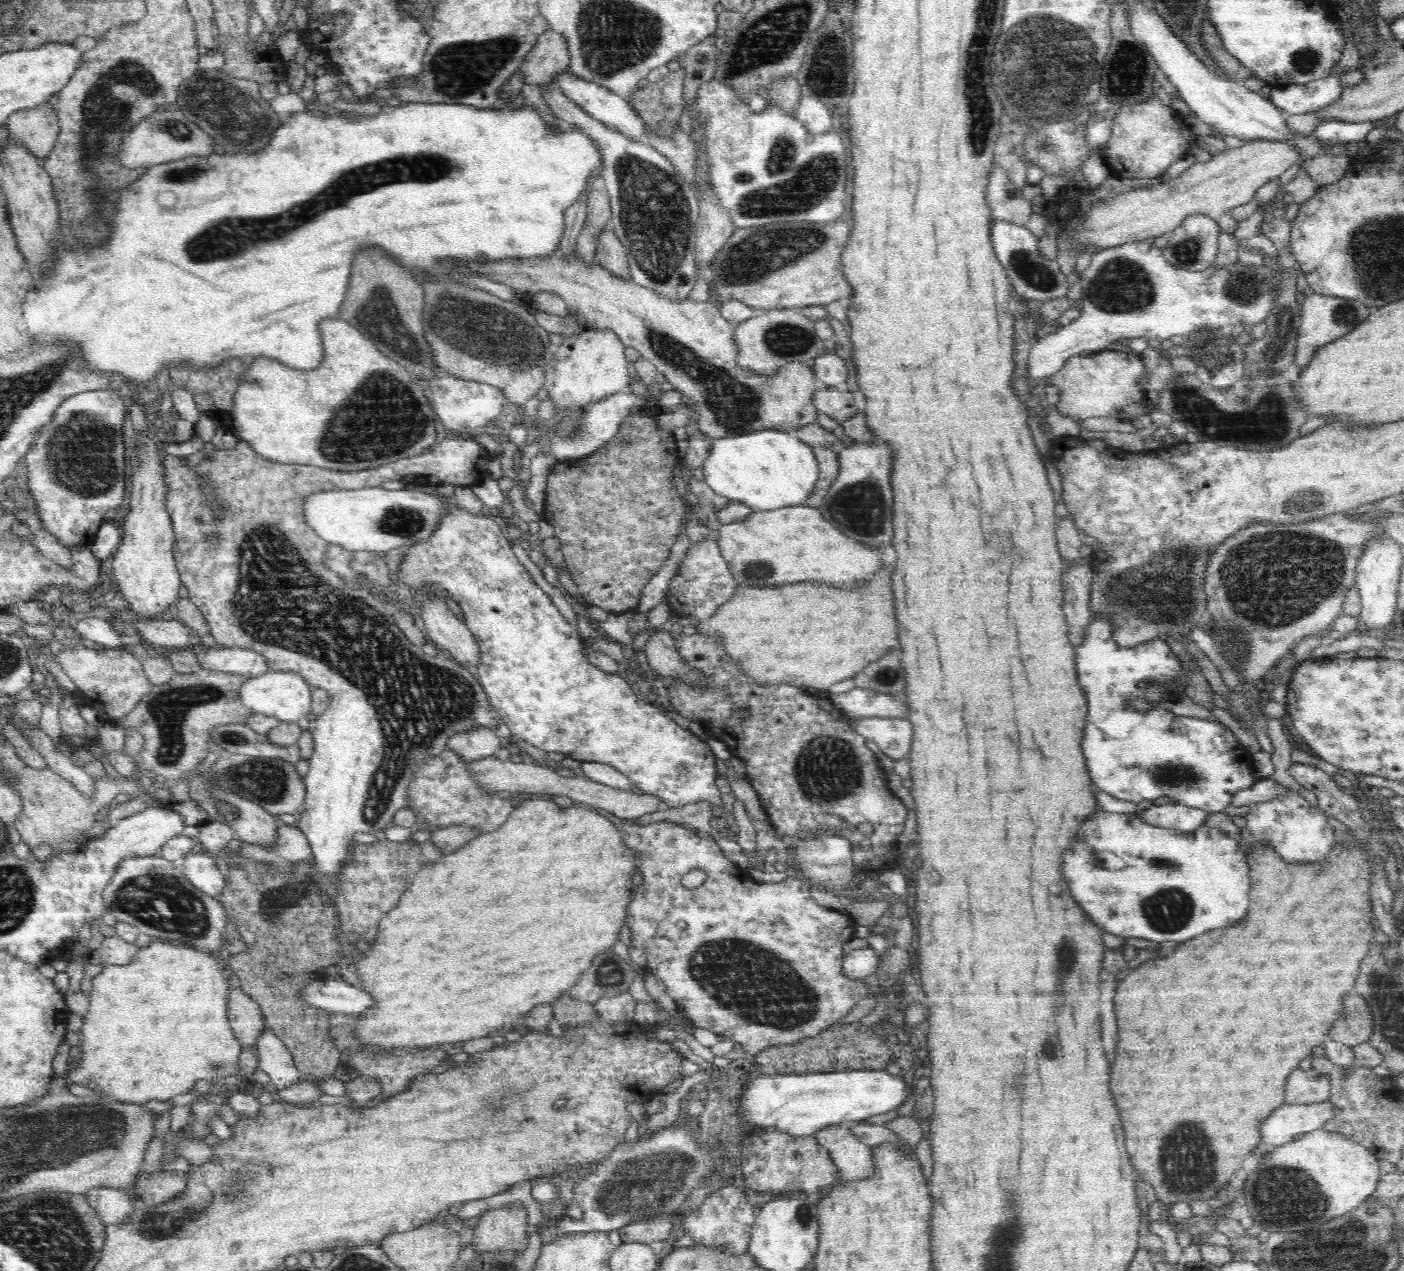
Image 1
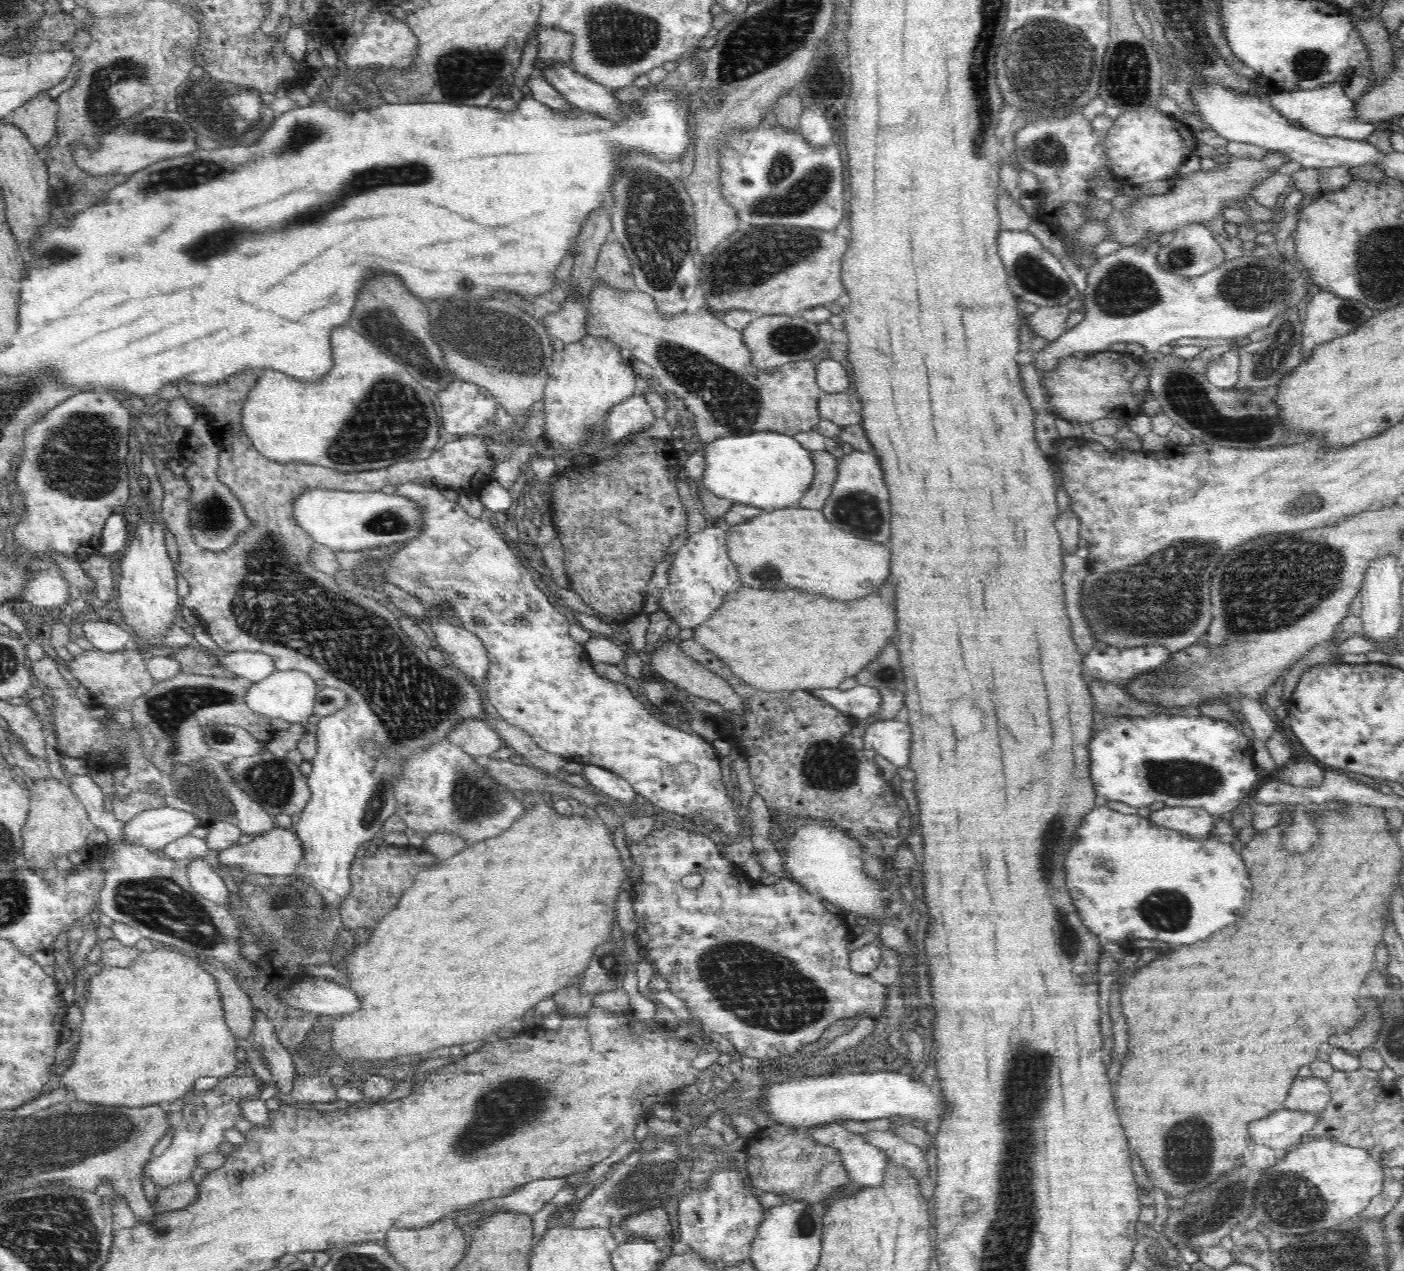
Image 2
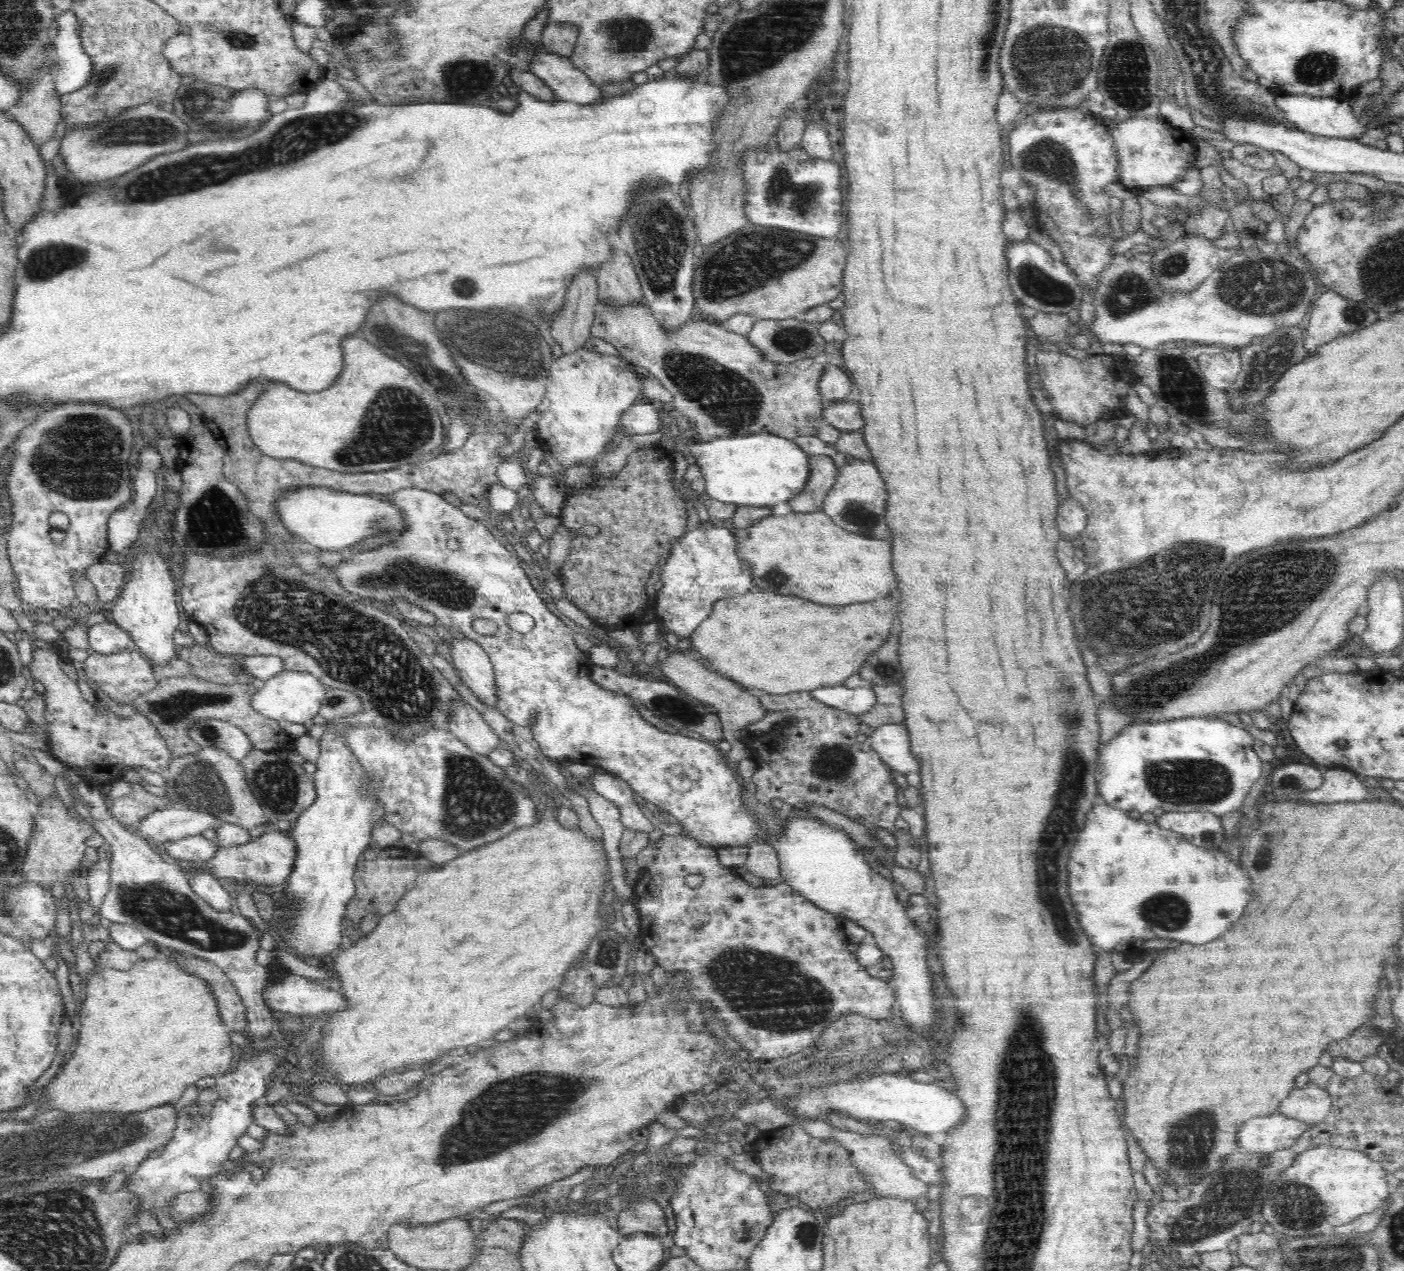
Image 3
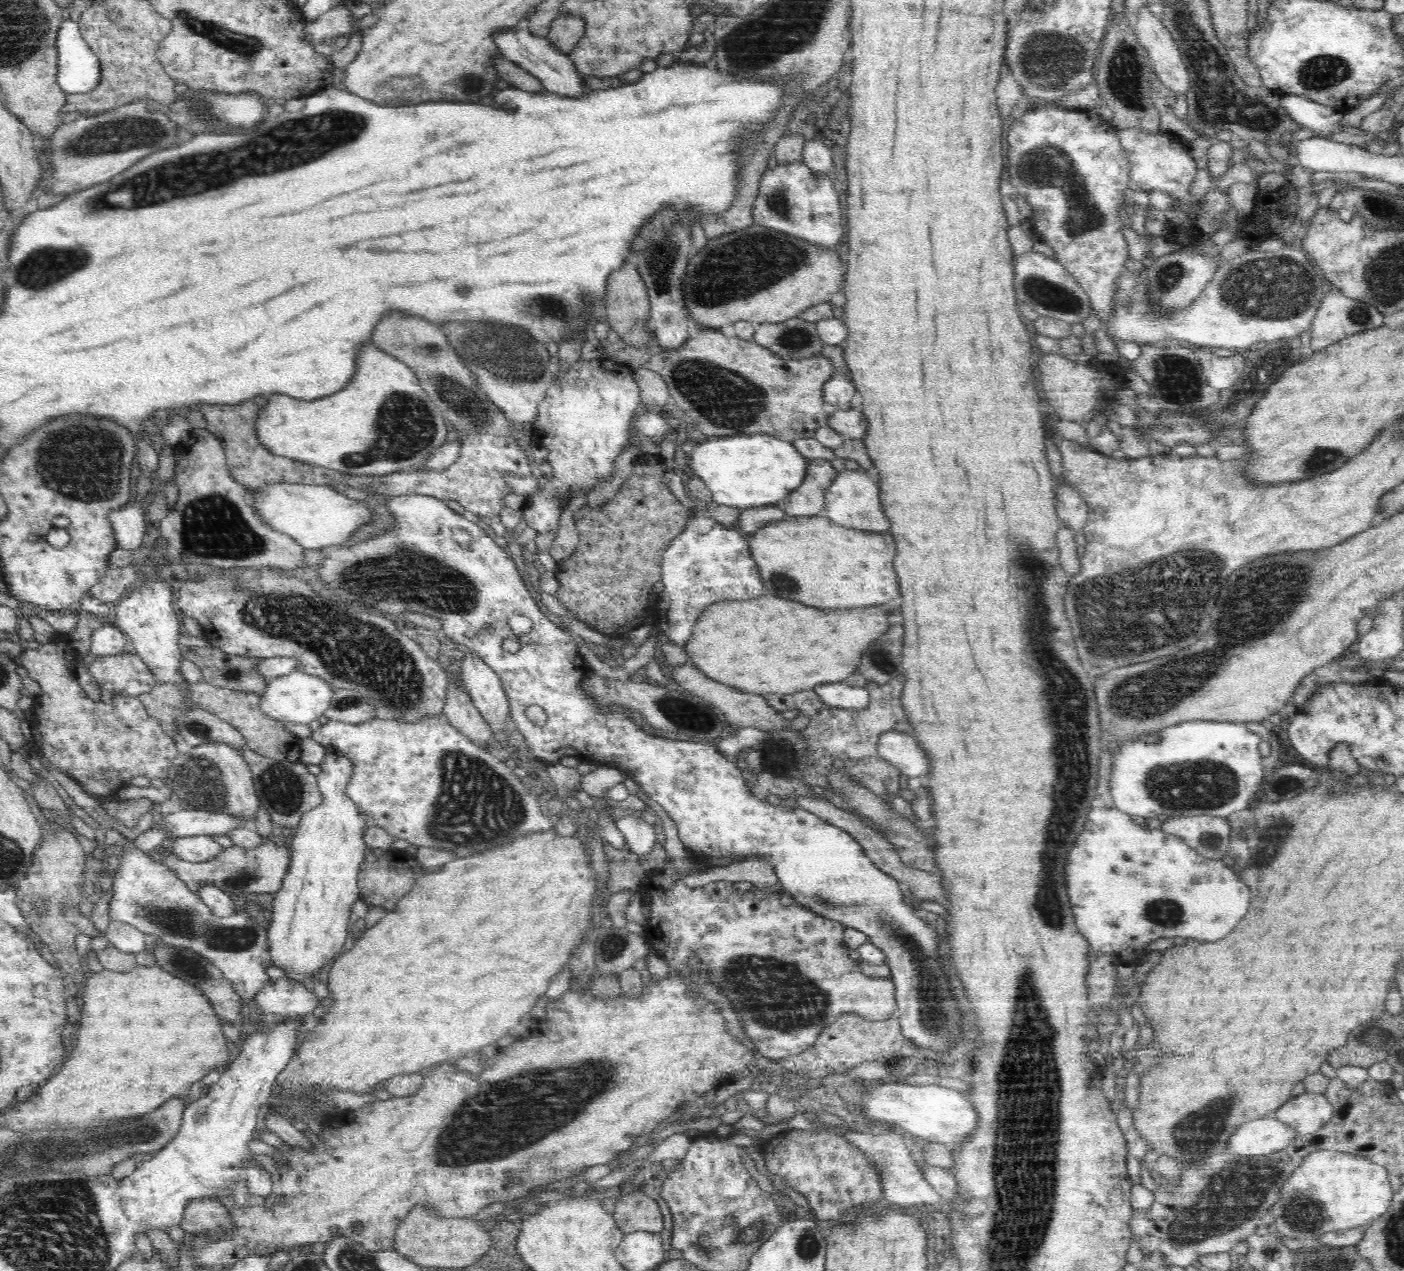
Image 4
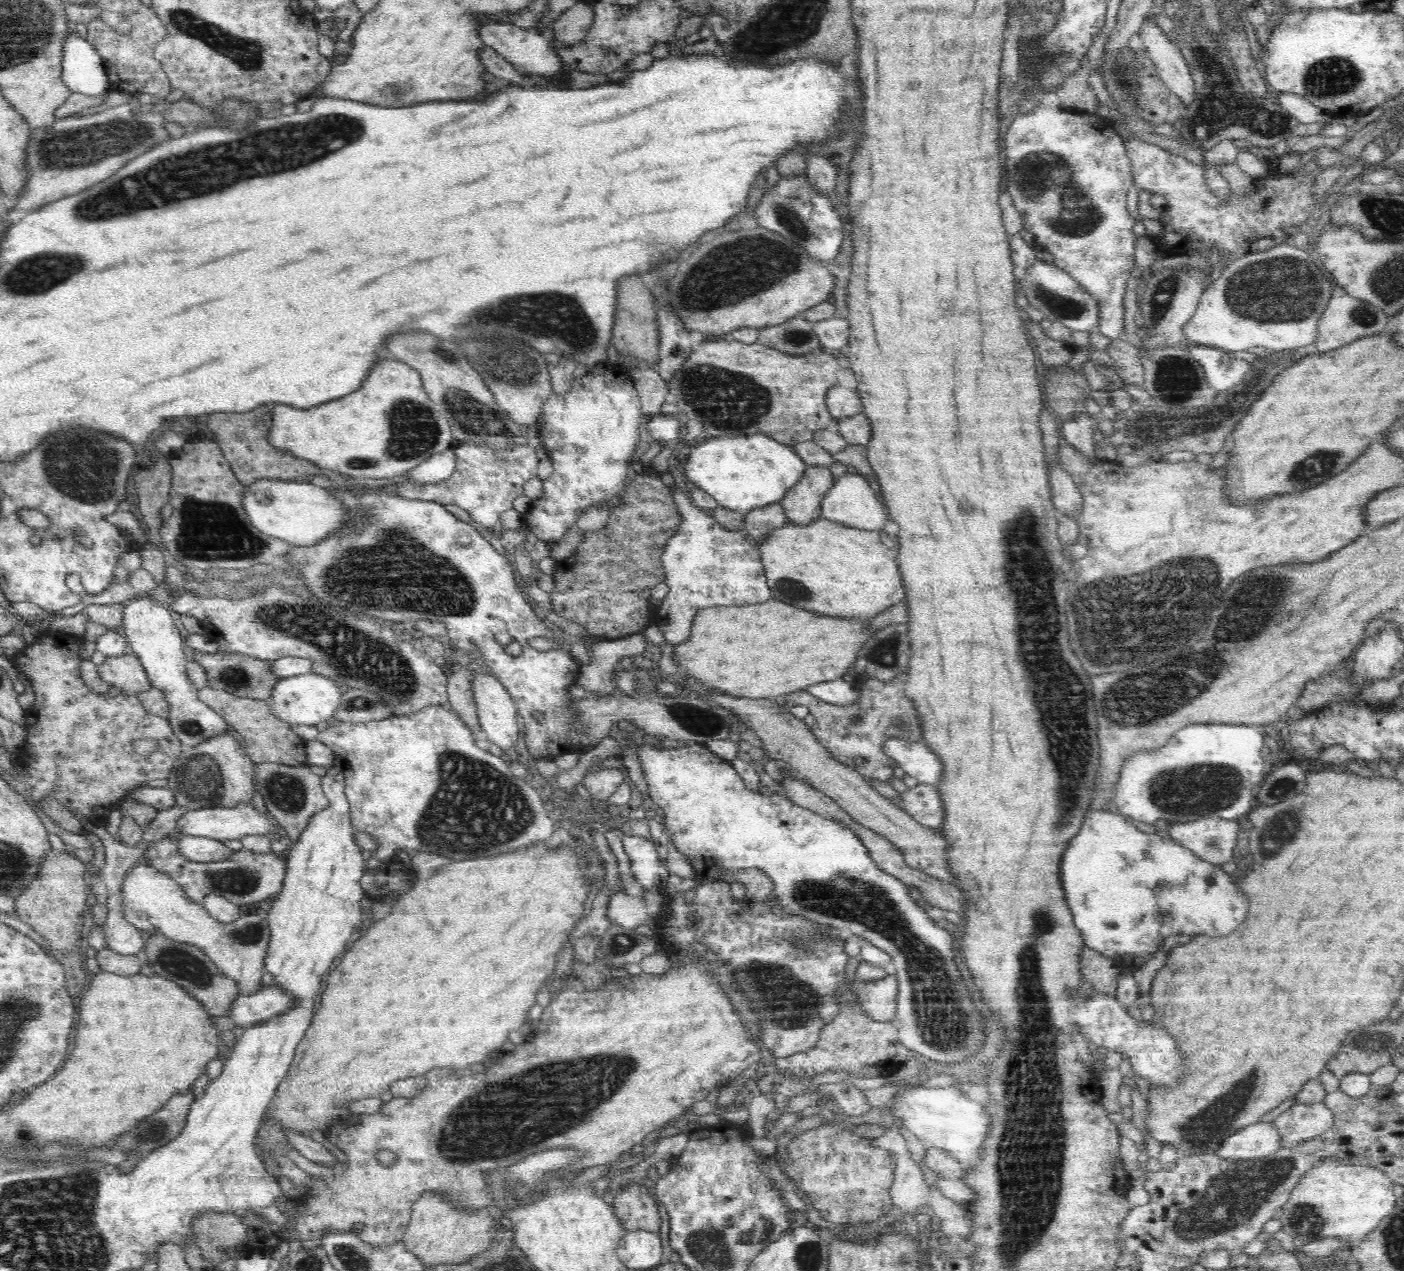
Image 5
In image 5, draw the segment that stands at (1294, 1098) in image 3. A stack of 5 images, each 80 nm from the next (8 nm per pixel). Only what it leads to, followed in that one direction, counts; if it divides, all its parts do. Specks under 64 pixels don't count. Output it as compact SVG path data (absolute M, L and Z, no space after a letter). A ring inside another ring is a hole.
M1323 1102L1294 1104L1272 1123L1281 1136L1280 1149L1292 1148L1328 1132L1332 1128L1333 1112Z

